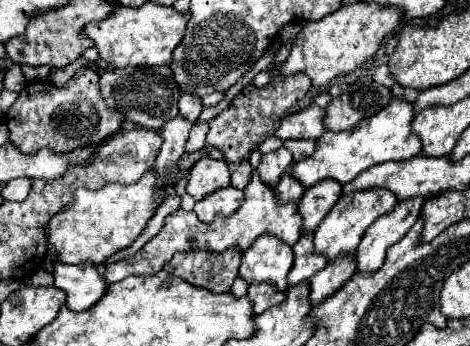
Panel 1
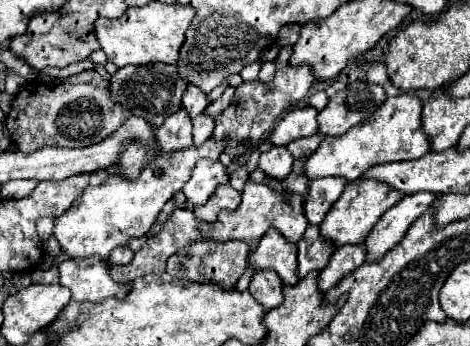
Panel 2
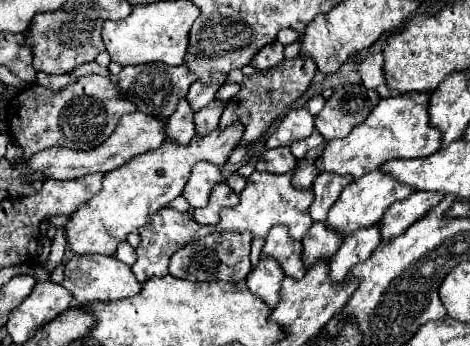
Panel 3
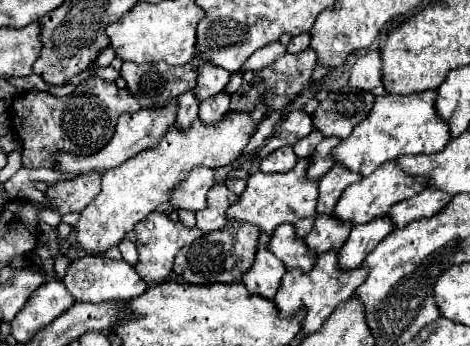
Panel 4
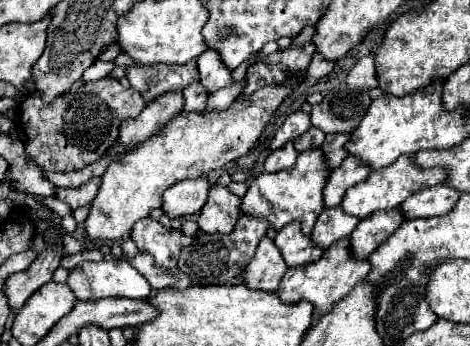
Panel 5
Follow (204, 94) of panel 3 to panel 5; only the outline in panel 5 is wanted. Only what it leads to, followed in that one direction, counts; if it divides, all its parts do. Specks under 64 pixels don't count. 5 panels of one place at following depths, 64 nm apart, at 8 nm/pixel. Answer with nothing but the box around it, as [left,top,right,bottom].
[198,50,232,92]

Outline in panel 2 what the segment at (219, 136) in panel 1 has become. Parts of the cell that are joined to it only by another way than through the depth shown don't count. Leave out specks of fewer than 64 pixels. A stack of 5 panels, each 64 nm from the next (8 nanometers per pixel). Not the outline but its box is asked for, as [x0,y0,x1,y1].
[212,64,314,156]

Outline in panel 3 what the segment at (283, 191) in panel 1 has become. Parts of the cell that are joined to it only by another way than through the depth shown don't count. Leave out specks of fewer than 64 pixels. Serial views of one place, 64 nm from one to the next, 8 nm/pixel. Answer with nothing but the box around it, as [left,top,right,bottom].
[292,144,324,188]

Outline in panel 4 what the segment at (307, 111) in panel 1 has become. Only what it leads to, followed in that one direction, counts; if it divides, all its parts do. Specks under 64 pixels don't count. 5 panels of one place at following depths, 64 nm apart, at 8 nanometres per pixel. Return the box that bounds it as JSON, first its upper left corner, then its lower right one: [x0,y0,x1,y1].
[256,110,314,162]

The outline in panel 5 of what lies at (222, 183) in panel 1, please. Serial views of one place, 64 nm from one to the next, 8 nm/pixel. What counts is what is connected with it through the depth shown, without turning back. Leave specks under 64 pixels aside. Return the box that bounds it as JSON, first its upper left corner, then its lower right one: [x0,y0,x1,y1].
[162,176,210,220]

